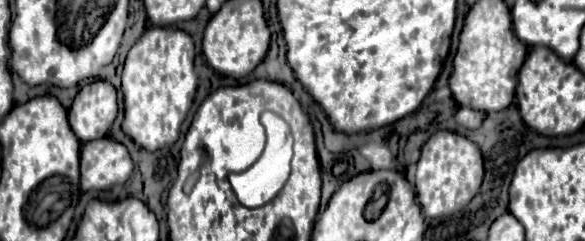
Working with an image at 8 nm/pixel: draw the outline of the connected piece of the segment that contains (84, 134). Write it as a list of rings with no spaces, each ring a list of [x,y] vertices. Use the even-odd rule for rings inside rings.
[[[95,80],[83,86],[69,110],[69,124],[81,142],[105,138],[115,118],[117,92],[113,84],[105,80]]]

